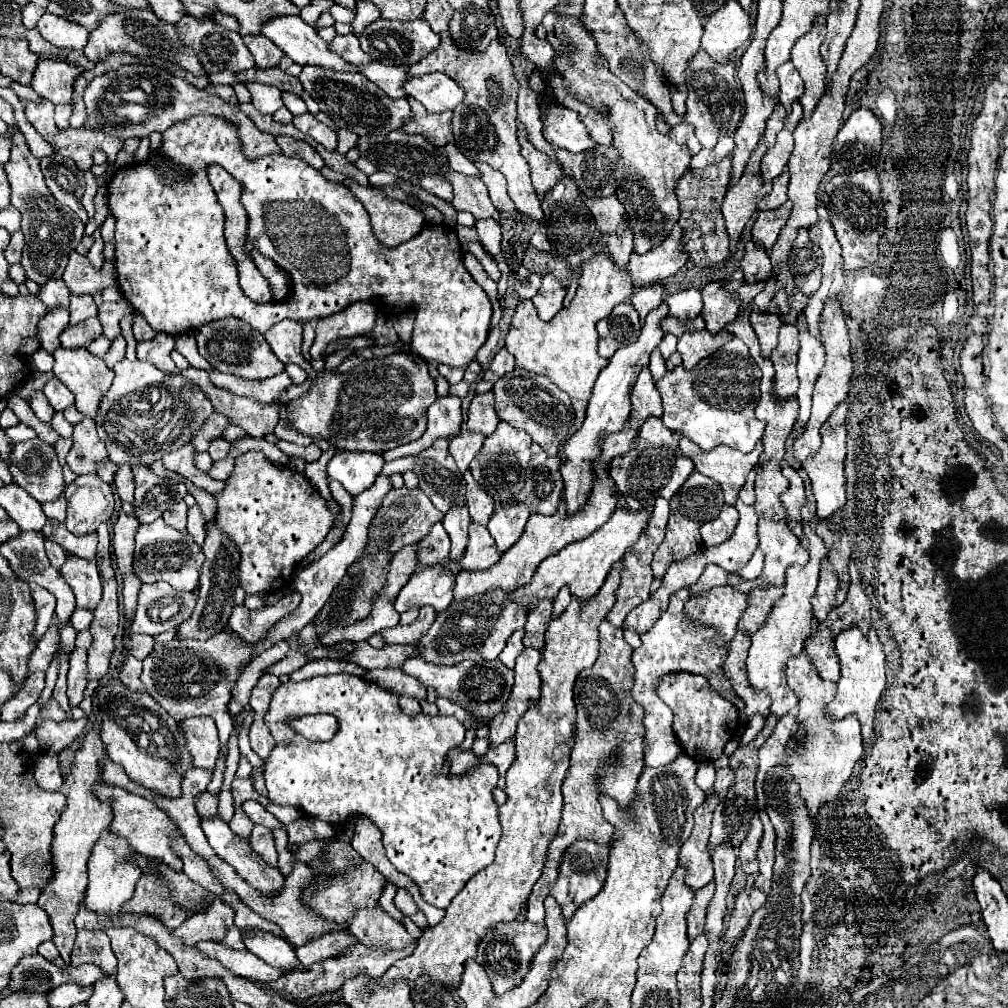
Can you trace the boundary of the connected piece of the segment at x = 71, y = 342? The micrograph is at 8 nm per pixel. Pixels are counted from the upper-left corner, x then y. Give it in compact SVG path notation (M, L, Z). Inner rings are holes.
M88 318L76 326L68 326L62 336L62 348L86 348L90 340L102 334L102 324L98 324L98 318Z

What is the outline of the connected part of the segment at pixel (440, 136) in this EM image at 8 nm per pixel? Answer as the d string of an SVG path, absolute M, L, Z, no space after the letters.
M408 96L408 102L412 106L414 120L404 124L404 132L422 134L424 138L428 138L436 146L444 146L444 144L450 144L454 140L454 134L450 130L452 110L432 114L432 112L426 112L426 108L422 108L422 104L418 104L418 100L414 100L412 96Z

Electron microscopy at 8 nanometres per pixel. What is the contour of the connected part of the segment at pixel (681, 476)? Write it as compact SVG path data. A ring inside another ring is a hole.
M648 418L644 426L638 430L638 436L632 442L632 450L614 458L610 476L616 482L616 488L628 502L630 510L652 510L656 498L670 500L678 488L686 482L694 464L678 452L678 440L682 438L680 432L674 432L662 424L660 418Z

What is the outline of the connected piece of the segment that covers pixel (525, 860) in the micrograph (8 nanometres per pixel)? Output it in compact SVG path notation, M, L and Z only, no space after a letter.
M616 562L600 588L600 592L590 598L590 602L580 602L572 598L572 604L562 612L562 616L552 618L546 630L546 648L540 660L542 694L538 706L532 706L524 718L518 722L516 732L516 760L506 774L506 794L508 802L500 806L502 838L496 848L494 862L478 872L464 890L446 908L446 916L440 924L428 928L418 940L416 950L404 958L396 960L380 984L388 984L390 978L408 978L414 984L418 974L428 974L430 978L440 978L448 986L458 986L464 962L476 956L476 944L496 922L516 920L518 912L536 884L542 866L546 862L546 850L556 834L562 810L560 786L570 766L570 752L574 744L576 728L576 708L572 686L584 668L590 668L598 656L598 626L612 610L616 590L620 586L622 562Z

